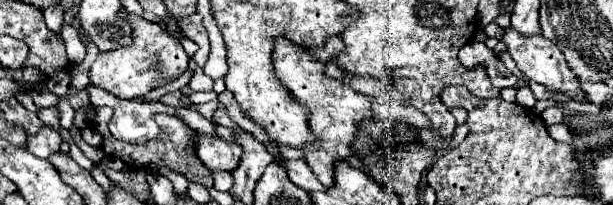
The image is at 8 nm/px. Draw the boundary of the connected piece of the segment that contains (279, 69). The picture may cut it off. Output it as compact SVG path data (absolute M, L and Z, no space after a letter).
M276 39L276 49L272 53L274 67L278 79L286 85L286 89L310 109L310 129L320 139L316 145L310 145L304 149L304 159L308 167L314 171L318 181L324 187L332 187L334 183L334 163L336 161L348 161L352 157L352 139L356 135L356 127L360 127L362 121L386 121L388 131L392 133L393 117L380 117L376 111L372 111L372 97L356 93L352 87L342 83L340 79L332 79L324 73L324 63L316 61L312 55L306 53L306 49L290 43L288 39Z

